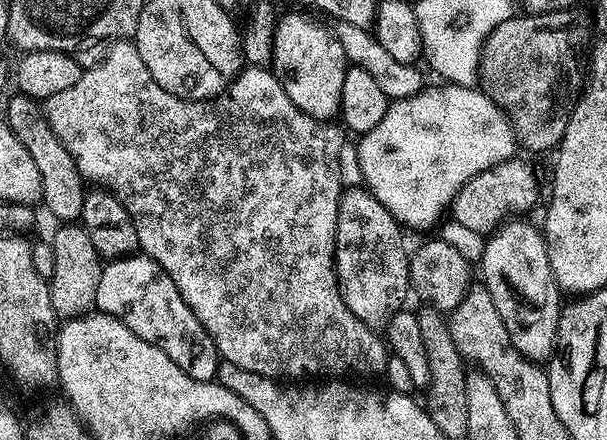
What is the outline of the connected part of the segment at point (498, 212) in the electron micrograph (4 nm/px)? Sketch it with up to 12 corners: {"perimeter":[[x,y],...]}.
{"perimeter":[[514,158],[465,183],[449,207],[487,236],[539,198],[530,164]]}

